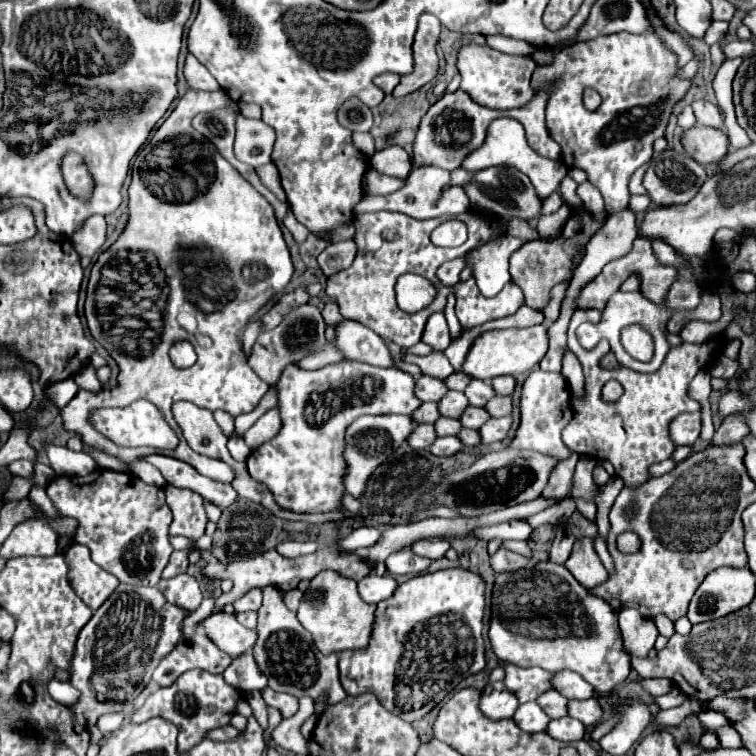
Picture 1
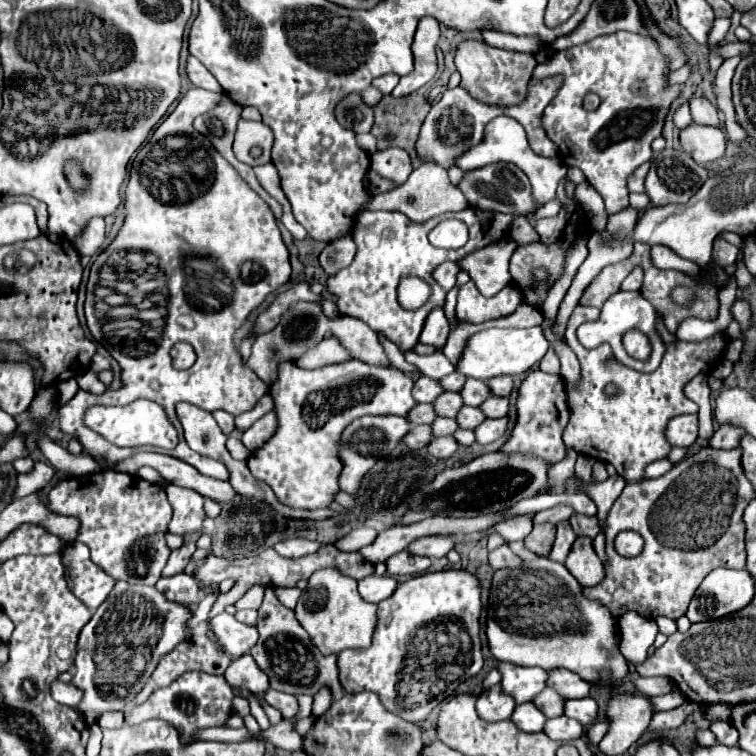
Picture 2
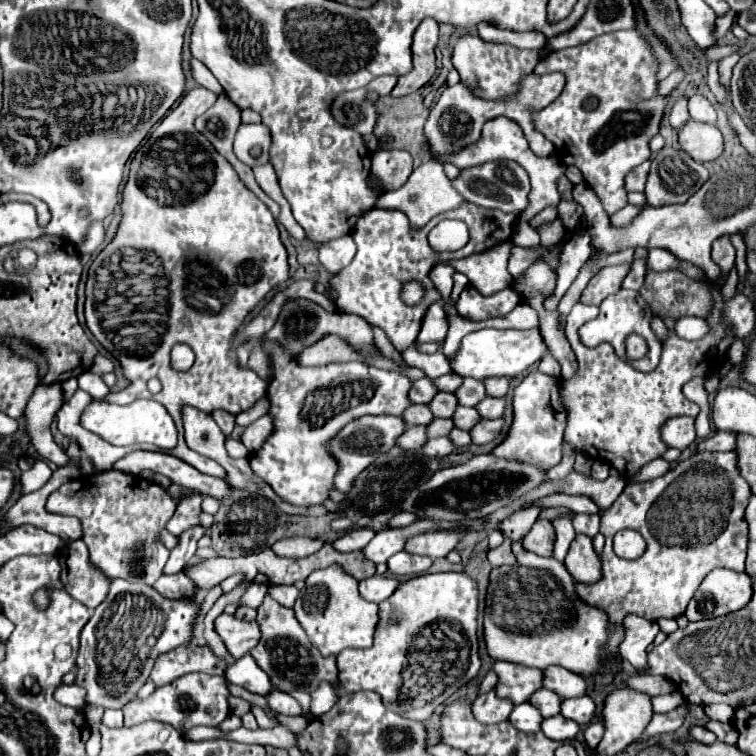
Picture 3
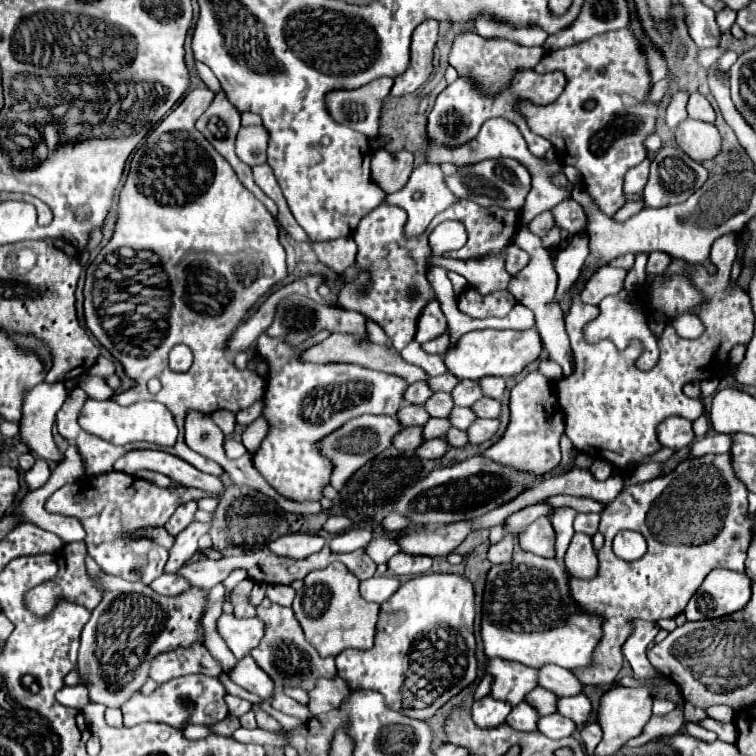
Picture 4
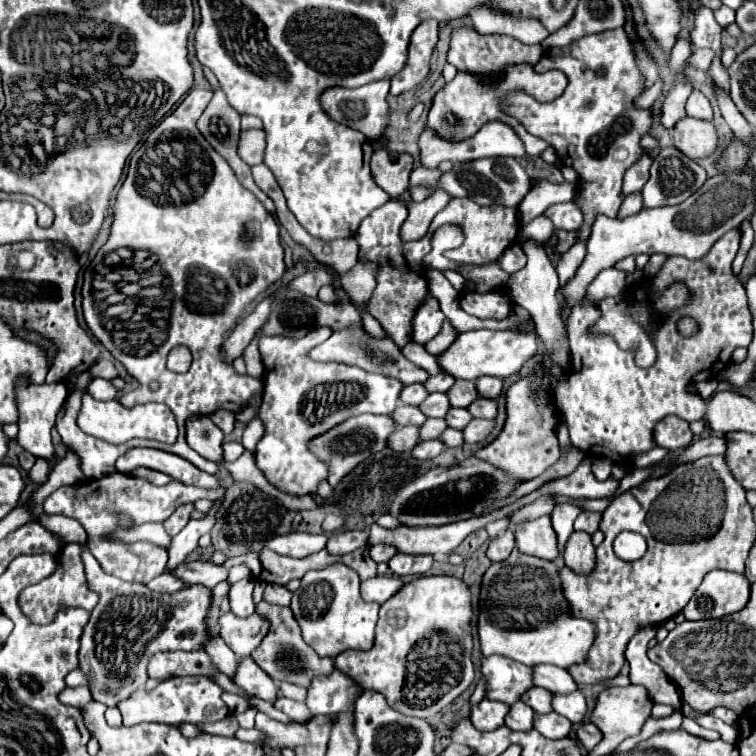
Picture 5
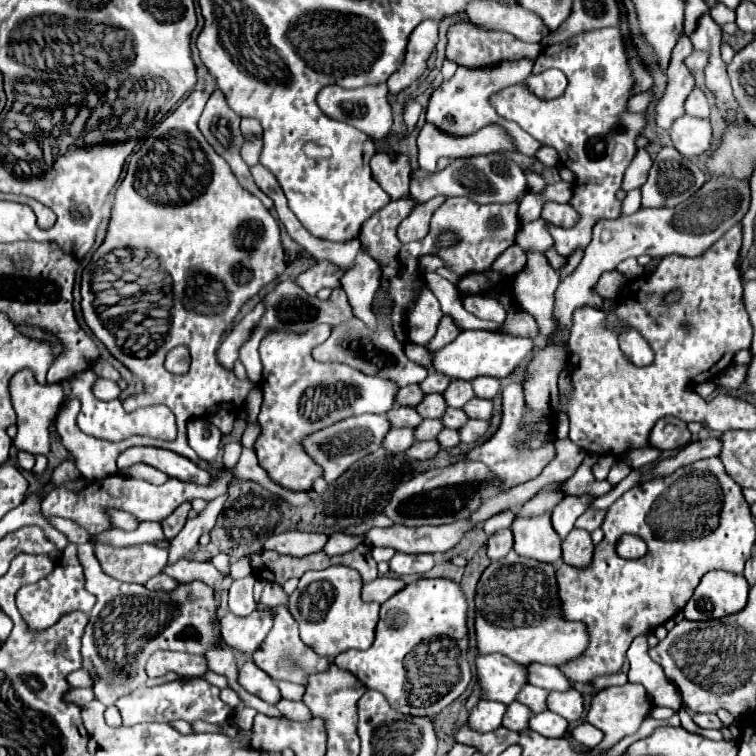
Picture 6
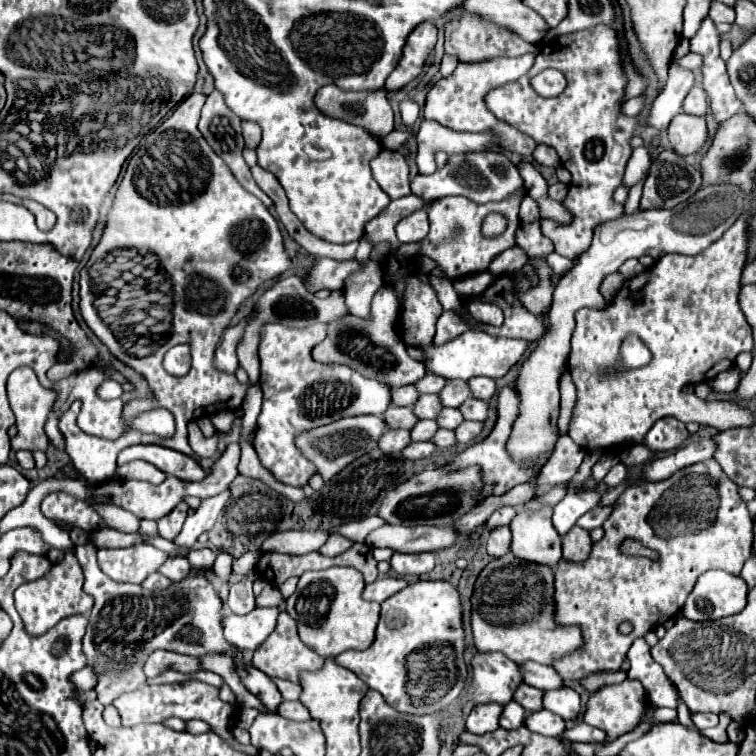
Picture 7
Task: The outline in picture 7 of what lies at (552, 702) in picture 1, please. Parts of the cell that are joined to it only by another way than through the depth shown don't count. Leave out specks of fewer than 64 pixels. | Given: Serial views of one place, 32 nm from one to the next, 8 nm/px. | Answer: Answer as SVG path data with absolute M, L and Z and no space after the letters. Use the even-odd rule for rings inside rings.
M520 684L520 688L516 688L514 700L516 700L520 706L524 706L524 710L528 710L528 712L542 710L542 690L532 688L532 686L528 686L528 684Z

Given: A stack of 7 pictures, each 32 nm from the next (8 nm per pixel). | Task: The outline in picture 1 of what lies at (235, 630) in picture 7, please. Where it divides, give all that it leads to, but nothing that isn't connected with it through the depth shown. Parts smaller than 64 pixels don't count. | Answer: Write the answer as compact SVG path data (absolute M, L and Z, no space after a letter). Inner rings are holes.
M212 614L210 618L206 618L204 622L206 634L208 638L226 654L230 654L232 658L250 652L252 646L256 644L256 630L244 628L234 614Z

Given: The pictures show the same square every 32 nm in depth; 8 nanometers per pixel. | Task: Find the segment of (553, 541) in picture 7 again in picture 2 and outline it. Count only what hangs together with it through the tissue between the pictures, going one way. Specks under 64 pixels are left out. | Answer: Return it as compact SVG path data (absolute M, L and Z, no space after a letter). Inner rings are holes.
M534 524L532 532L526 536L524 546L532 552L536 552L538 556L548 556L548 552L552 550L552 540L556 536L556 528L552 524Z

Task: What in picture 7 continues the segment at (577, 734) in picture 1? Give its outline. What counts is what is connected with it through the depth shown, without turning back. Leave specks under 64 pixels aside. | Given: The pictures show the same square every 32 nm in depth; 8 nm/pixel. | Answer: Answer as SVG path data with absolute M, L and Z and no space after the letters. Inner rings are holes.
M540 710L540 712L532 712L528 720L524 720L524 726L530 732L542 734L542 736L558 736L560 732L564 732L566 722L548 710Z

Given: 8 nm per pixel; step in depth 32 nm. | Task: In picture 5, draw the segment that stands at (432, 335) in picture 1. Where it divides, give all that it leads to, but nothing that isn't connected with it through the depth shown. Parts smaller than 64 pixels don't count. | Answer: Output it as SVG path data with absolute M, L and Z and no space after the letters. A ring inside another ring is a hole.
M428 292L428 296L422 300L420 308L416 308L414 318L412 318L412 340L418 344L426 344L428 340L432 340L442 322L444 322L444 314L440 310L438 300Z

